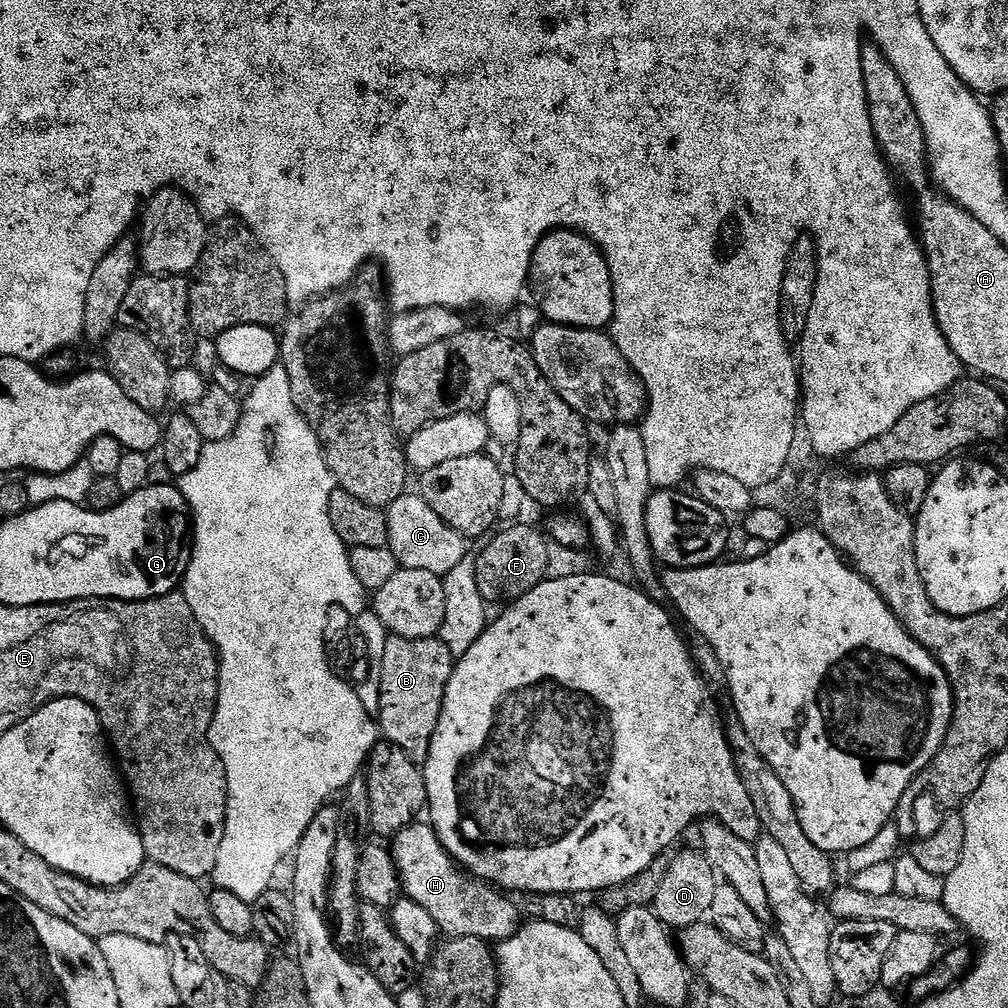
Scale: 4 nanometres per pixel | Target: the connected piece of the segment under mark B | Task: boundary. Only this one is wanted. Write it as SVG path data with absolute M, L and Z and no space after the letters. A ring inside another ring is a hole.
M389 635L382 659L378 728L383 739L399 746L414 763L423 765L430 754L434 730L442 714L442 702L454 659L439 638L411 640Z

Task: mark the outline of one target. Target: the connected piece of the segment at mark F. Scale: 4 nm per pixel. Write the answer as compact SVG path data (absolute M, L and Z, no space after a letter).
M524 522L505 528L508 528L505 532L497 531L487 541L489 544L481 551L479 550L477 555L479 593L492 606L500 603L503 605L505 602L522 598L522 594L534 590L534 586L538 586L549 575L548 548L550 549L550 544L545 533L541 529L539 532L536 528L527 528Z

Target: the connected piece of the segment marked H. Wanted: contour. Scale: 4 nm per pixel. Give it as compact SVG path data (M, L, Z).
M417 822L402 830L391 841L390 851L400 875L403 895L425 908L445 937L469 936L499 942L510 938L522 927L520 911L512 899L488 881L465 874L444 849L431 823Z

